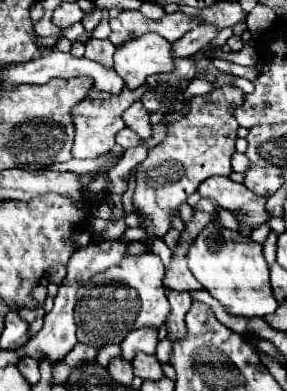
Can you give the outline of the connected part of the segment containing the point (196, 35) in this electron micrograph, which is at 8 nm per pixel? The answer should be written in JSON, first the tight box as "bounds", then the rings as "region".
{"bounds":[172,26,218,58],"region":[[[196,26],[190,32],[186,32],[186,36],[182,36],[180,40],[176,40],[172,44],[172,56],[180,58],[180,56],[192,56],[196,54],[202,46],[206,46],[214,36],[218,34],[216,28],[202,28]]]}

